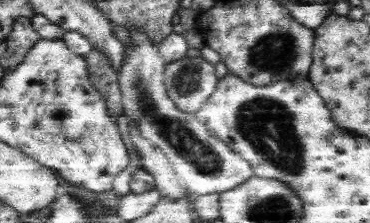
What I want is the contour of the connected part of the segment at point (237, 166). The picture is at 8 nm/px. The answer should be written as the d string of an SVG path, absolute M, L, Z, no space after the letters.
M131 33L133 46L127 46L129 60L118 78L123 112L139 125L144 139L161 147L189 195L221 194L247 182L254 174L251 165L221 139L213 136L195 114L178 109L164 86L165 61L142 34Z

